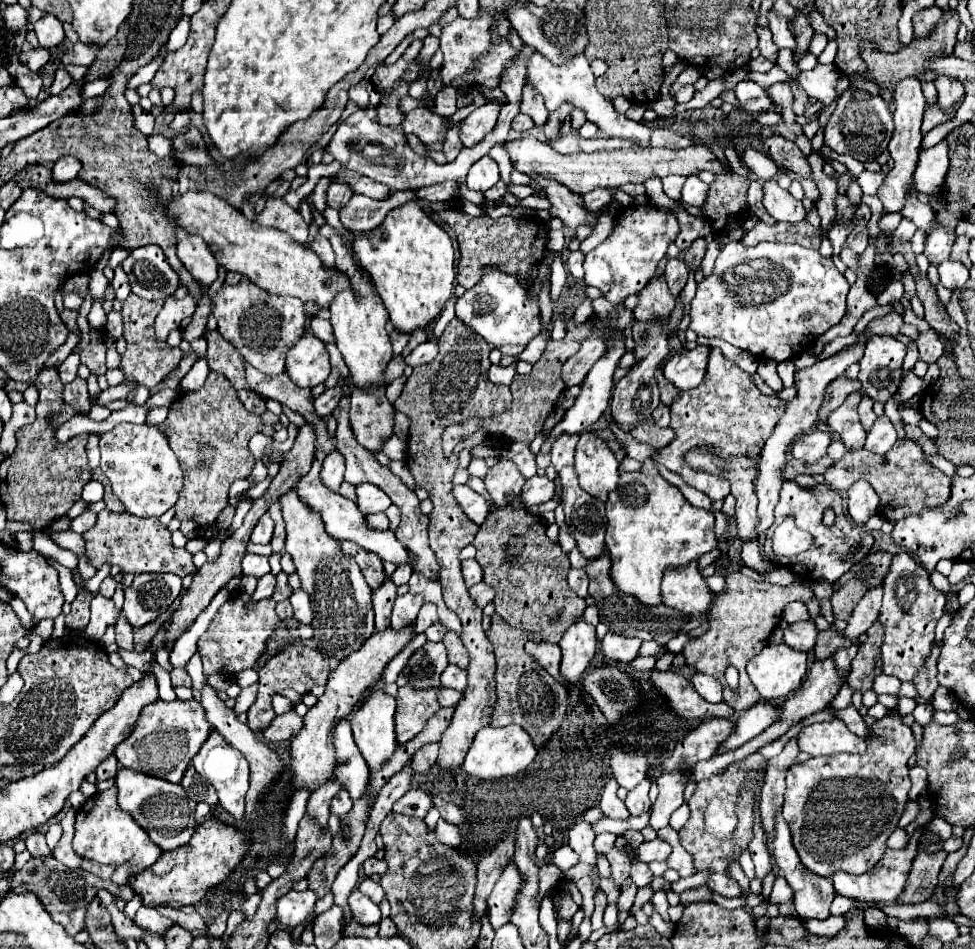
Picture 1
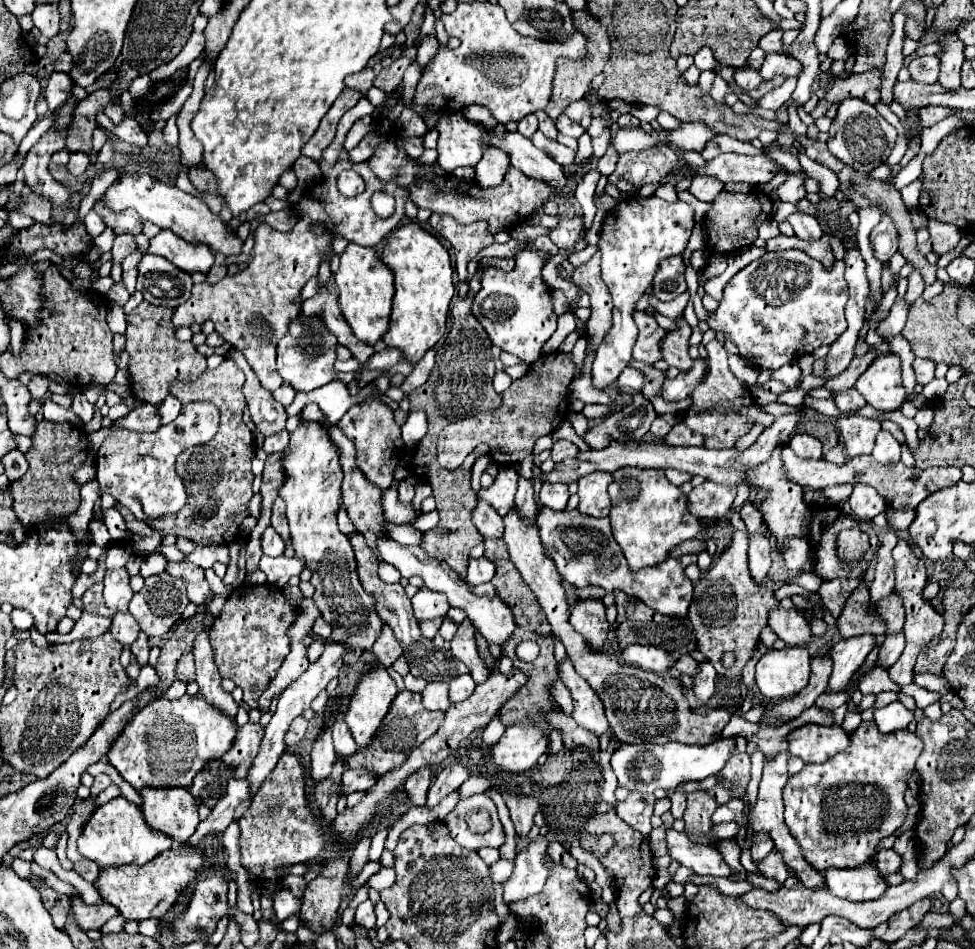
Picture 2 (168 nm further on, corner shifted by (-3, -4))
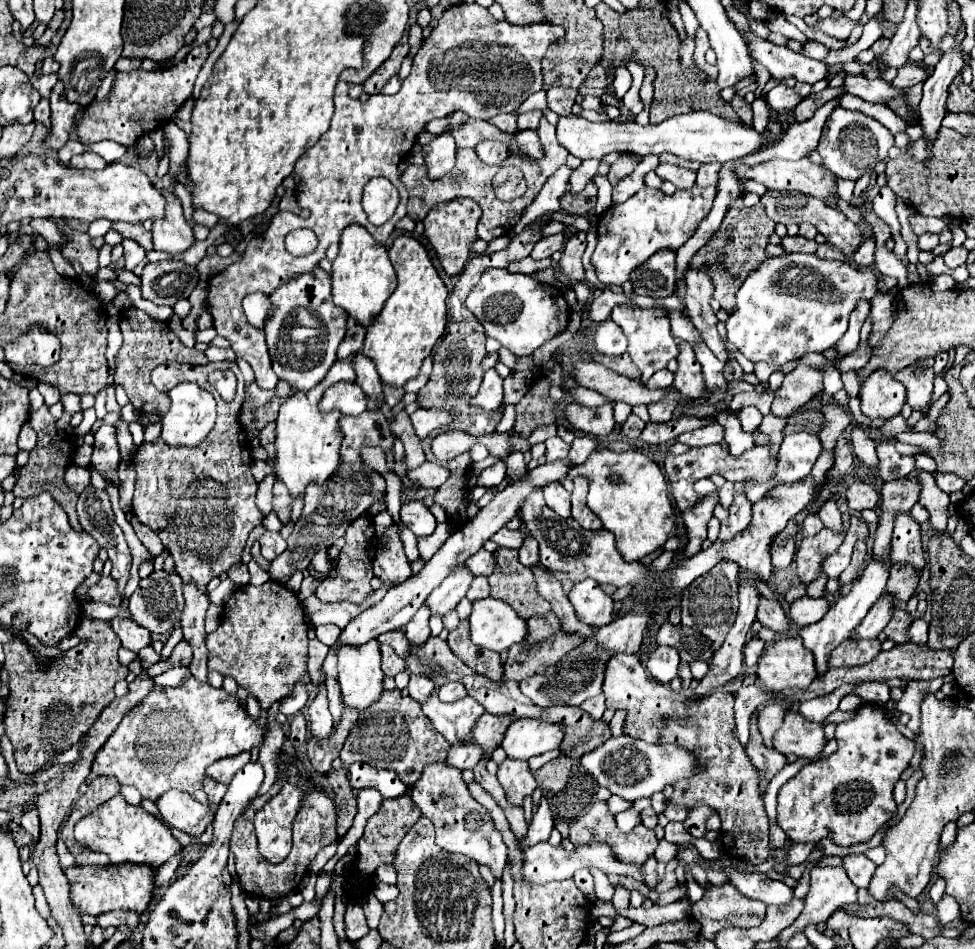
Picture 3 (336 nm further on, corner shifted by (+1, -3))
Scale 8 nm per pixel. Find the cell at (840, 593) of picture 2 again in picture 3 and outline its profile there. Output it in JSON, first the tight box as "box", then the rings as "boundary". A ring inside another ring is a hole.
{"box":[838,540,868,586],"boundary":[[[858,540],[856,546],[854,546],[854,554],[852,554],[852,562],[850,562],[850,566],[848,566],[848,568],[840,574],[840,578],[838,578],[840,586],[844,586],[844,584],[852,584],[854,580],[858,580],[858,576],[862,574],[864,566],[866,566],[866,554],[868,554],[866,542]]]}

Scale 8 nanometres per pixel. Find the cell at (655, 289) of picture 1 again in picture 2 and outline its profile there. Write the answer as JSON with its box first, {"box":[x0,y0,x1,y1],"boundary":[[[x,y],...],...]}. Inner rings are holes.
{"box":[660,319,694,373],"boundary":[[[676,319],[678,323],[678,331],[672,331],[664,337],[660,349],[662,349],[662,355],[664,355],[664,361],[676,369],[680,369],[682,373],[692,369],[694,365],[694,359],[690,359],[688,355],[688,339],[690,339],[690,325],[684,321],[684,319]]]}

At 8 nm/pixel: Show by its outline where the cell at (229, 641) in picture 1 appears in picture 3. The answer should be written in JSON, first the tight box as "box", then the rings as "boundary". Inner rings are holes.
{"box":[206,580,308,710],"boundary":[[[268,580],[260,586],[240,586],[234,590],[234,594],[224,604],[224,616],[220,626],[208,634],[206,646],[208,646],[208,668],[216,670],[224,676],[230,676],[242,686],[248,694],[252,694],[260,710],[268,710],[274,700],[284,698],[288,692],[292,694],[294,684],[304,676],[306,662],[308,662],[308,622],[304,616],[304,608],[298,600],[298,596],[288,590],[284,584]]]}

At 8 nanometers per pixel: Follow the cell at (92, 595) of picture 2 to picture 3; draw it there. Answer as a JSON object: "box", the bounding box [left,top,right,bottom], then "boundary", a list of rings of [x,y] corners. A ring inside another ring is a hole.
{"box":[88,576,120,606],"boundary":[[[102,576],[98,584],[90,586],[88,598],[94,602],[104,602],[108,606],[120,606],[120,594],[116,592],[116,584],[112,584],[110,576]]]}

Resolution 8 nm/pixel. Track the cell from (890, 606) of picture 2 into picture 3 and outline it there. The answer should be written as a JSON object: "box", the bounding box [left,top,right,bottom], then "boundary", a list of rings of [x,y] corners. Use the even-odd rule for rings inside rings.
{"box":[886,568,918,602],"boundary":[[[890,568],[890,578],[886,584],[886,592],[892,594],[898,602],[908,600],[918,586],[918,576],[910,568]]]}

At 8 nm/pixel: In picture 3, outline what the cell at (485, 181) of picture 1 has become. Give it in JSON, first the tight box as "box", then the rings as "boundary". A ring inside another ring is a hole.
{"box":[476,140,508,166],"boundary":[[[492,140],[480,142],[480,144],[476,146],[476,154],[478,154],[478,158],[480,158],[484,164],[488,164],[488,166],[498,166],[504,158],[508,158],[508,150],[506,150],[504,146],[492,142]]]}

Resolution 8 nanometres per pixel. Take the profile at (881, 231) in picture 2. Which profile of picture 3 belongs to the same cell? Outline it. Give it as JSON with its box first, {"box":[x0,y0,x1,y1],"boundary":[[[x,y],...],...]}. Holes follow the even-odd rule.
{"box":[852,236,876,268],"boundary":[[[870,236],[860,244],[860,248],[854,252],[852,260],[856,266],[868,268],[870,264],[874,264],[874,252],[876,252],[876,240],[874,240],[874,236]]]}

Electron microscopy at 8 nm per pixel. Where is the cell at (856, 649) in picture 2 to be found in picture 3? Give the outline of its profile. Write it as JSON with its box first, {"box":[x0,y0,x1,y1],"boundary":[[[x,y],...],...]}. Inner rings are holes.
{"box":[850,596,894,640],"boundary":[[[882,596],[872,608],[870,612],[866,614],[866,618],[862,620],[862,624],[854,630],[858,634],[852,634],[850,638],[852,640],[870,640],[870,638],[876,638],[884,626],[888,624],[890,616],[892,616],[892,604],[894,604],[894,598],[892,596]]]}

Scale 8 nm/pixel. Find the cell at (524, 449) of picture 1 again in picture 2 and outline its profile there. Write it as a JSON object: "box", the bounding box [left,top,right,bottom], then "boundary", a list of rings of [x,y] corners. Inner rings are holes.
{"box":[516,479,538,517],"boundary":[[[520,479],[518,481],[518,493],[516,493],[516,507],[520,509],[520,517],[536,517],[538,505],[534,501],[534,489],[530,479]]]}

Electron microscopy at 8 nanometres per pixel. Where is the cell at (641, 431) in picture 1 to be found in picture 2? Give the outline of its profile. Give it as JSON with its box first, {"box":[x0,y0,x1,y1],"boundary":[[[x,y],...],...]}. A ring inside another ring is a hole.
{"box":[664,423,704,447],"boundary":[[[676,423],[670,433],[664,437],[664,443],[668,445],[682,445],[682,447],[692,447],[692,445],[704,445],[704,437],[700,437],[698,433],[694,433],[688,425],[684,423]]]}

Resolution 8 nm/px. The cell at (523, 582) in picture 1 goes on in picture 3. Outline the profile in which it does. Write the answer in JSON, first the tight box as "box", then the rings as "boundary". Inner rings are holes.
{"box":[490,548,550,618],"boundary":[[[498,548],[494,552],[496,568],[490,580],[490,596],[508,602],[520,618],[544,616],[550,612],[550,604],[536,594],[532,572],[520,564],[518,550]]]}

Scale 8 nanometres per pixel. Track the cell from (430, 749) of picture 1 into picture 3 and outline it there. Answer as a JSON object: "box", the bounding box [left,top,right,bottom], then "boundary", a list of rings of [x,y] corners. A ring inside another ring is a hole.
{"box":[354,794,422,886],"boundary":[[[404,794],[400,798],[392,798],[392,800],[382,800],[380,804],[380,812],[376,812],[376,816],[372,816],[364,828],[364,836],[358,840],[358,856],[356,856],[356,864],[354,864],[354,872],[360,878],[360,882],[366,886],[370,882],[370,876],[374,874],[374,870],[380,864],[390,864],[392,856],[396,854],[396,844],[404,838],[404,832],[408,832],[408,828],[422,816],[420,808],[412,802],[410,794]]]}

